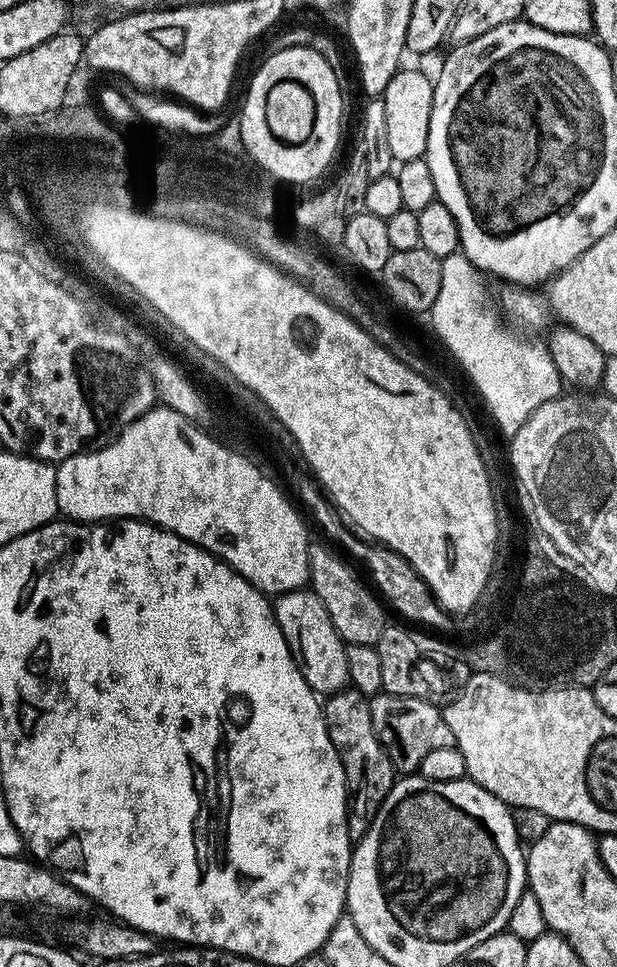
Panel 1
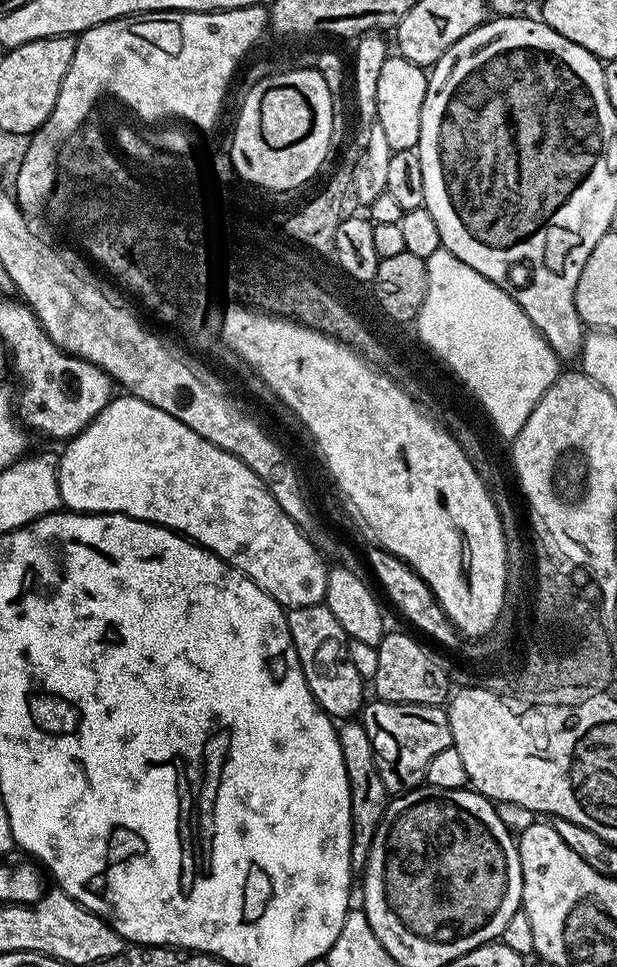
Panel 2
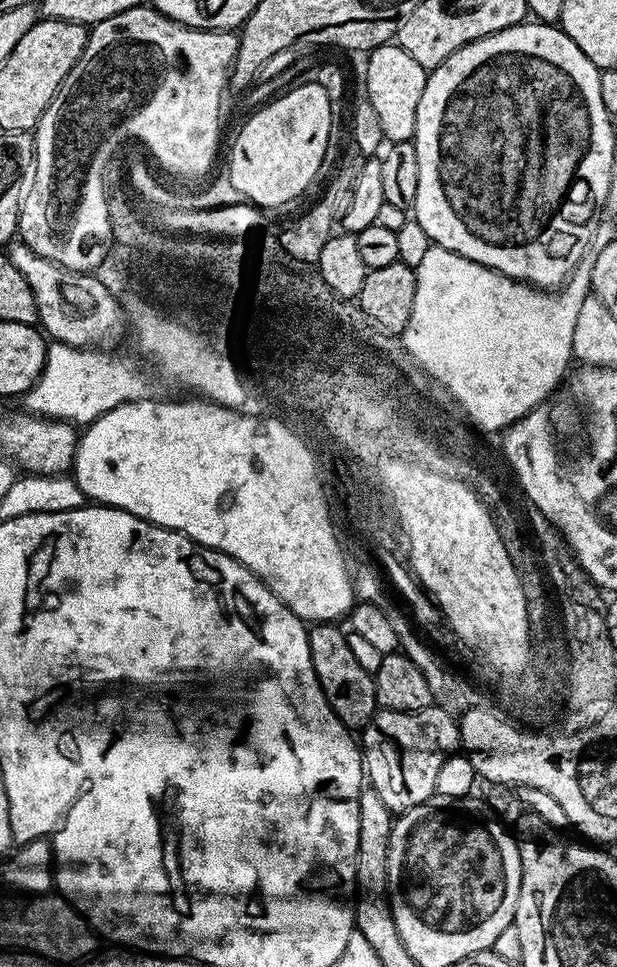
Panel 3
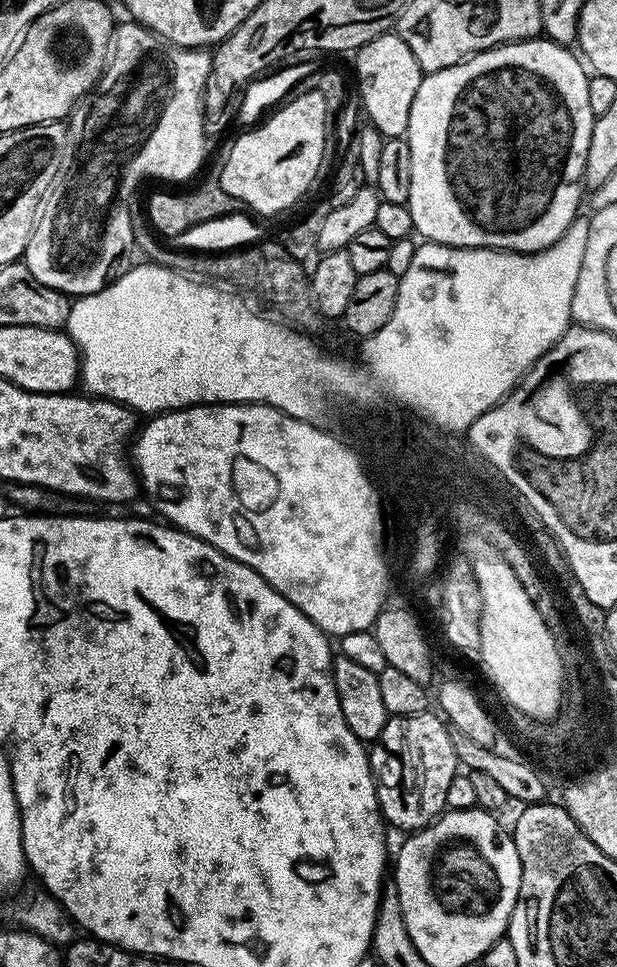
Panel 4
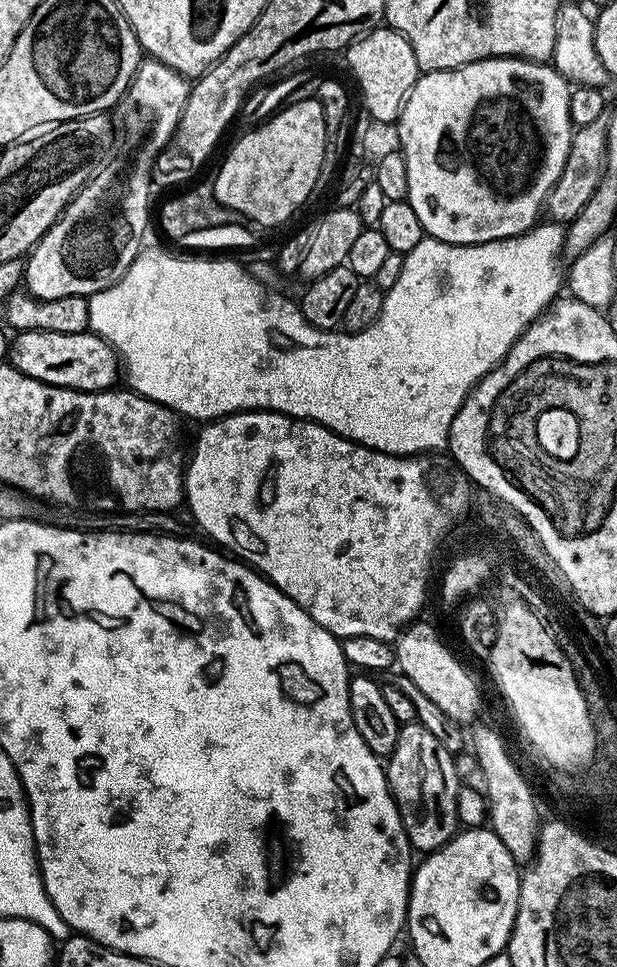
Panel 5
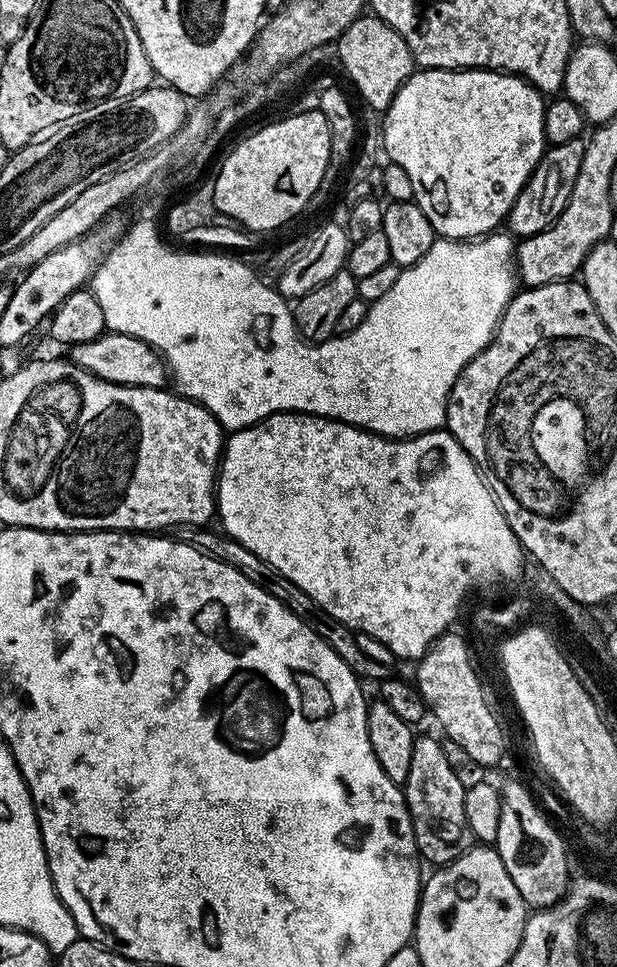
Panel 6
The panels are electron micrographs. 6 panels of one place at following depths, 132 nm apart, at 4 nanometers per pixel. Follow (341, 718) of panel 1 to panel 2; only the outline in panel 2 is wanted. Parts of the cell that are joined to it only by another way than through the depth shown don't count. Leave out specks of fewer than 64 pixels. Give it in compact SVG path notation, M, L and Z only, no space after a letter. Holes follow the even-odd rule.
M348 718L339 725L338 742L342 746L342 762L346 762L346 778L350 786L350 818L352 819L352 849L350 850L350 862L353 873L363 873L368 864L368 851L374 842L374 834L384 817L384 811L388 809L390 794L382 782L382 774L378 774L378 762L374 754L374 746L370 742L370 734L366 734L363 723L356 718Z

